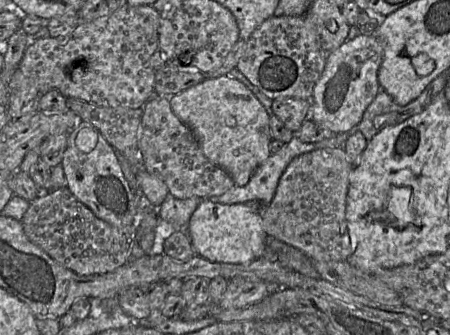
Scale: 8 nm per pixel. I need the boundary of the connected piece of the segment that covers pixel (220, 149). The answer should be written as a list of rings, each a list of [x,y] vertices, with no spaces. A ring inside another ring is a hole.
[[[229,75],[206,78],[171,96],[170,105],[174,114],[192,131],[206,158],[224,169],[232,177],[235,186],[247,185],[254,171],[271,155],[269,145],[273,138],[265,108],[241,81]]]

